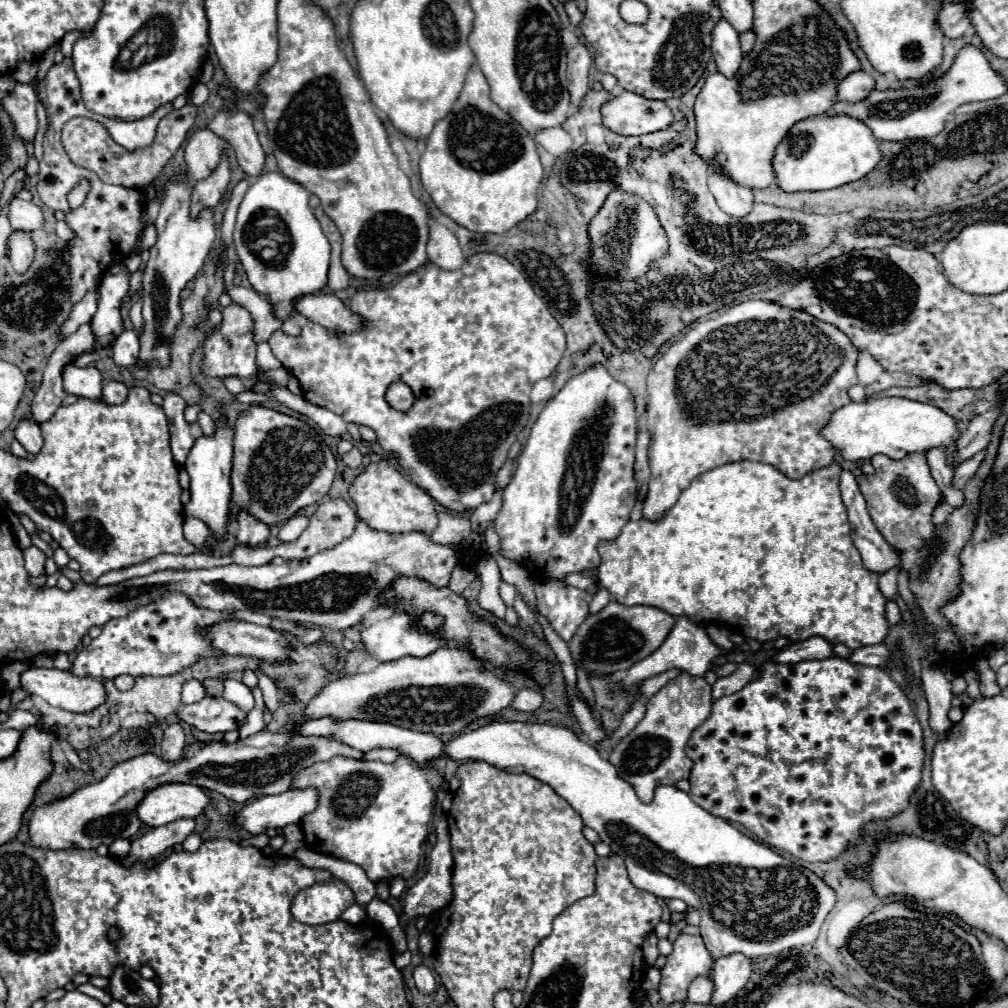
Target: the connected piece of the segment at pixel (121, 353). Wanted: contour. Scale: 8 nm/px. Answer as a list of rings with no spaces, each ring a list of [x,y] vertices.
[[[124,330],[114,342],[112,358],[118,366],[132,368],[136,364],[136,358],[138,358],[138,348],[140,348],[140,344],[138,344],[136,332],[134,330]]]

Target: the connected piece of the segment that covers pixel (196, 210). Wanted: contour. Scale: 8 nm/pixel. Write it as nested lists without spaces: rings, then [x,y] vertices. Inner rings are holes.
[[[222,156],[218,168],[210,174],[210,178],[196,182],[192,188],[192,218],[196,218],[196,214],[200,214],[204,206],[208,206],[208,210],[214,210],[218,206],[218,202],[226,192],[228,180],[230,180],[228,160],[226,156]]]

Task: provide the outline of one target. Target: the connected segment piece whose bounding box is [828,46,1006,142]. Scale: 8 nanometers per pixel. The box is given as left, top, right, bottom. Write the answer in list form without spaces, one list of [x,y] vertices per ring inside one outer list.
[[[964,46],[956,56],[956,62],[944,76],[944,80],[934,80],[928,86],[920,88],[888,92],[874,90],[872,94],[868,94],[868,98],[864,98],[864,102],[834,102],[828,114],[852,114],[852,118],[860,118],[860,122],[864,122],[872,130],[876,140],[898,142],[936,136],[944,128],[948,114],[952,114],[952,110],[958,108],[960,104],[992,100],[1002,96],[1004,92],[1006,92],[1004,80],[990,68],[984,54],[974,46]]]

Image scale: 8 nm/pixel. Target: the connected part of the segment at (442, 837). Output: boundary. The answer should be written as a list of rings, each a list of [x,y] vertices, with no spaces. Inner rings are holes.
[[[442,818],[436,826],[438,844],[430,854],[430,870],[424,878],[414,882],[404,900],[404,920],[414,916],[432,916],[436,910],[444,908],[450,902],[452,888],[452,854],[450,854],[450,836],[446,818]]]

